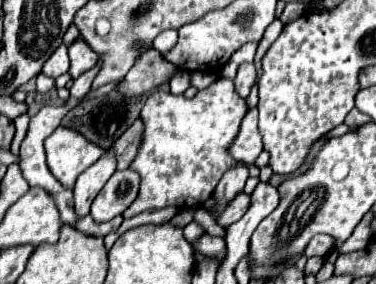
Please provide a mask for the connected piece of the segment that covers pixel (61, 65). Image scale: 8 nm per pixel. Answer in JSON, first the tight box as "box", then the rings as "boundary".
{"box":[42,45,68,79],"boundary":[[[60,45],[54,55],[44,63],[44,69],[42,73],[56,79],[60,75],[64,75],[68,71],[68,51],[66,51],[66,45]]]}

